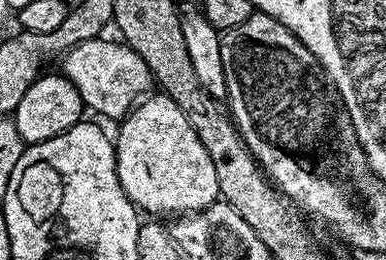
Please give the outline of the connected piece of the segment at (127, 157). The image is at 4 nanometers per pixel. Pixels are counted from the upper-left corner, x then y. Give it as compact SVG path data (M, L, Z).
M157 92L157 97L148 95L143 98L129 112L128 116L119 122L120 134L115 134L116 170L124 194L132 200L141 210L153 209L156 213L185 213L191 215L203 211L220 197L218 175L214 171L214 163L196 133L196 128L190 119L170 99L167 93Z

